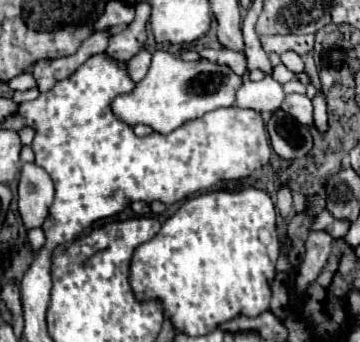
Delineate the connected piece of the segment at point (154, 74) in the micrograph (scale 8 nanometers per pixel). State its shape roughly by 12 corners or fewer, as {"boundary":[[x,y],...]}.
{"boundary":[[157,50],[111,110],[169,134],[235,106],[241,76]]}

